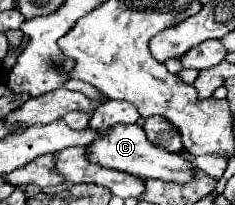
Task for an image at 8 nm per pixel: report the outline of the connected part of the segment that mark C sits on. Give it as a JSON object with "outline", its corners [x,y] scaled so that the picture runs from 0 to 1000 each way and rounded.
{"outline":[[[489,605],[481,624],[464,624],[447,644],[413,634],[404,683],[362,722],[362,771],[396,800],[421,800],[447,820],[489,820],[489,829],[515,829],[515,839],[540,839],[540,849],[566,849],[591,868],[677,868],[677,878],[719,878],[719,888],[753,888],[753,898],[804,888],[838,829],[830,800],[787,790],[762,751],[651,712],[626,683],[609,624],[574,615],[574,605],[549,605],[549,615]]]}

